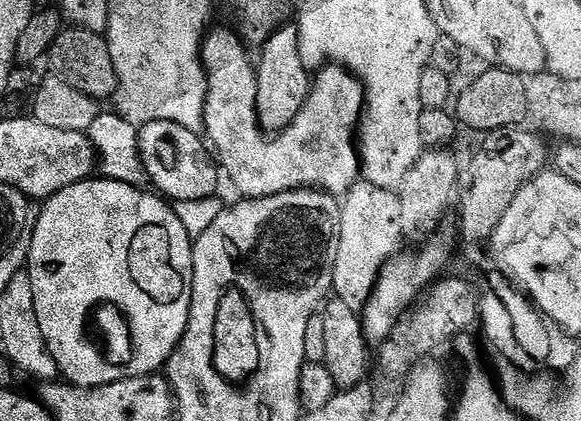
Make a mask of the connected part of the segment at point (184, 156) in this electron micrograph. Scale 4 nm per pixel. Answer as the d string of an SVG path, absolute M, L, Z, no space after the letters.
M155 120L144 123L138 129L137 143L139 156L143 160L145 177L151 186L153 182L152 189L158 195L178 203L212 198L218 193L219 166L210 147L206 145L198 131L183 128L183 124Z

